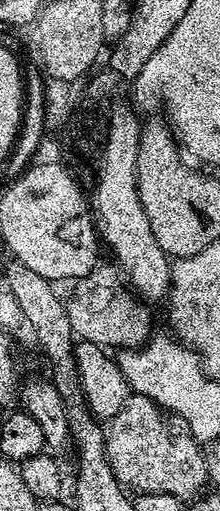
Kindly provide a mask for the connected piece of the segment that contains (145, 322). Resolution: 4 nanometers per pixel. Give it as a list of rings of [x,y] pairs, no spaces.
[[[111,262],[98,263],[86,276],[82,276],[67,294],[65,305],[73,334],[83,341],[107,349],[136,349],[153,334],[151,309],[125,283],[121,270]]]

